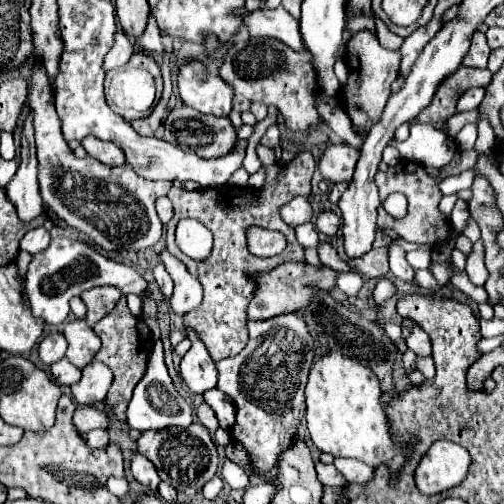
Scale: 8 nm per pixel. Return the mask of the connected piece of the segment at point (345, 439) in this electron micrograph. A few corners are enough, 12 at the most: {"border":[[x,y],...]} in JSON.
{"border":[[329,349],[311,365],[305,419],[333,457],[387,463],[393,443],[379,379]]}

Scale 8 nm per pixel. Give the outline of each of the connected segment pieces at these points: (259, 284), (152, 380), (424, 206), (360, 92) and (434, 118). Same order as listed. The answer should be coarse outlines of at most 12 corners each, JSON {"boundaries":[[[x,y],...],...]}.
{"boundaries":[[[283,263],[251,275],[251,321],[299,311],[313,289],[331,291],[337,273]],[[157,339],[147,371],[127,405],[137,431],[187,427],[193,409],[181,399]],[[413,161],[375,175],[381,199],[399,191],[407,217],[379,211],[379,229],[409,243],[441,243],[451,225],[437,205],[437,179]],[[363,29],[347,43],[339,97],[355,131],[379,123],[399,53]],[[459,67],[439,85],[419,123],[439,125],[455,115],[457,99],[491,83],[489,69]]]}

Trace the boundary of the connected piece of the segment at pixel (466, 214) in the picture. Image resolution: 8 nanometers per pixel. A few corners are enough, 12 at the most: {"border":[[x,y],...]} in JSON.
{"border":[[456,202],[452,213],[453,228],[462,233],[470,217],[467,202]]}

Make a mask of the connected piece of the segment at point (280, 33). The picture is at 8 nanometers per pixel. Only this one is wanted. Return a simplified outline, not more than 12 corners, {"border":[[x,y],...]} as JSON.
{"border":[[283,9],[243,17],[249,37],[271,37],[303,51],[299,21]]}

